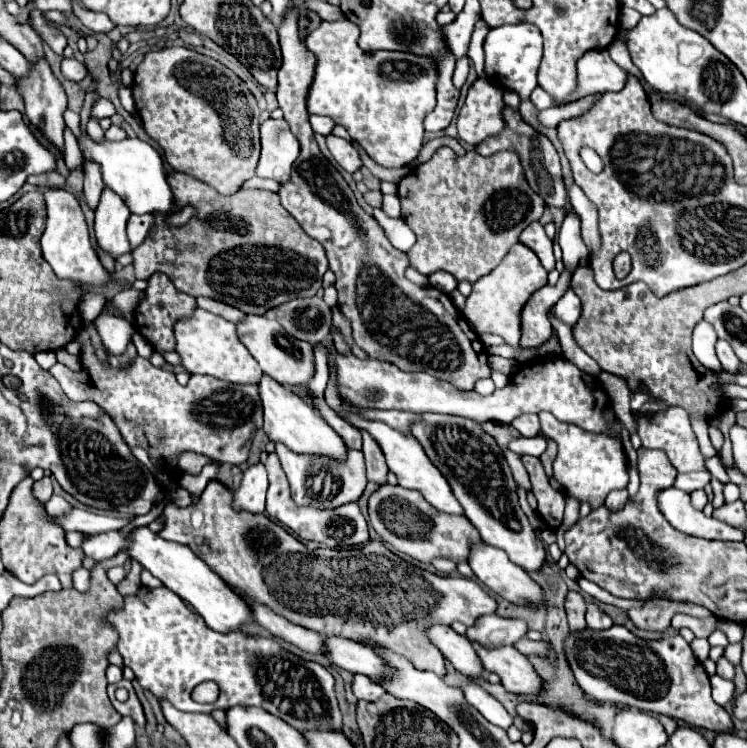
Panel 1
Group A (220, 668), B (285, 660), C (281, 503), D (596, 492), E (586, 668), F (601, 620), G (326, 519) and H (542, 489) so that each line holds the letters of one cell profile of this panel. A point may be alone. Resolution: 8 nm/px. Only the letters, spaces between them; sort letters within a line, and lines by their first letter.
A B
C G
D
E
F
H

